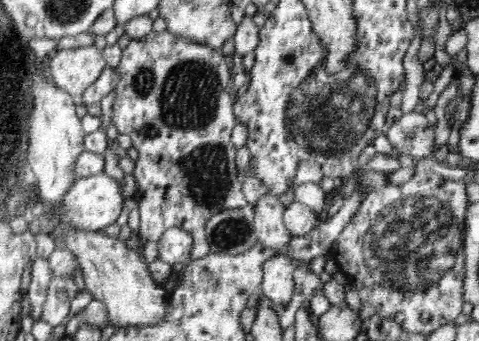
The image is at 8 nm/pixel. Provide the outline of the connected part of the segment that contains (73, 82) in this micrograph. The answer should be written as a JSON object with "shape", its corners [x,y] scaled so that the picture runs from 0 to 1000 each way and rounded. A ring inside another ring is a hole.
{"shape":[[[196,132],[121,150],[104,185],[113,240],[150,282],[171,276],[219,199],[217,161]]]}

